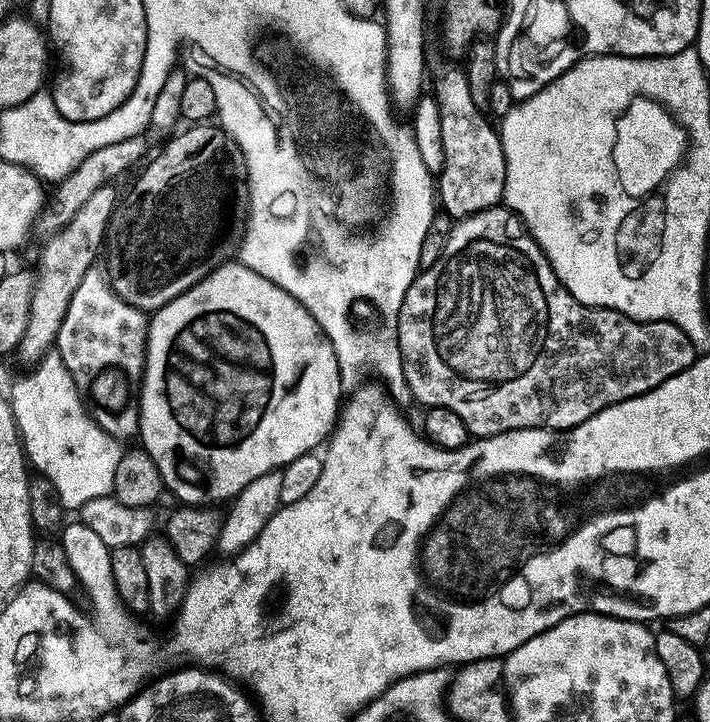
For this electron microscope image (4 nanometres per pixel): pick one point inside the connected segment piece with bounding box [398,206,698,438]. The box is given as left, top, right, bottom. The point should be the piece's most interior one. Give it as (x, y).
(488, 331)

